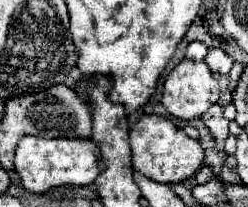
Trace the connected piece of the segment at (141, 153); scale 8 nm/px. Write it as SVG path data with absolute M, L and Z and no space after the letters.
M143 115L129 133L133 151L133 169L157 183L183 183L193 177L203 163L203 149L199 141L187 137L173 121L161 115Z

